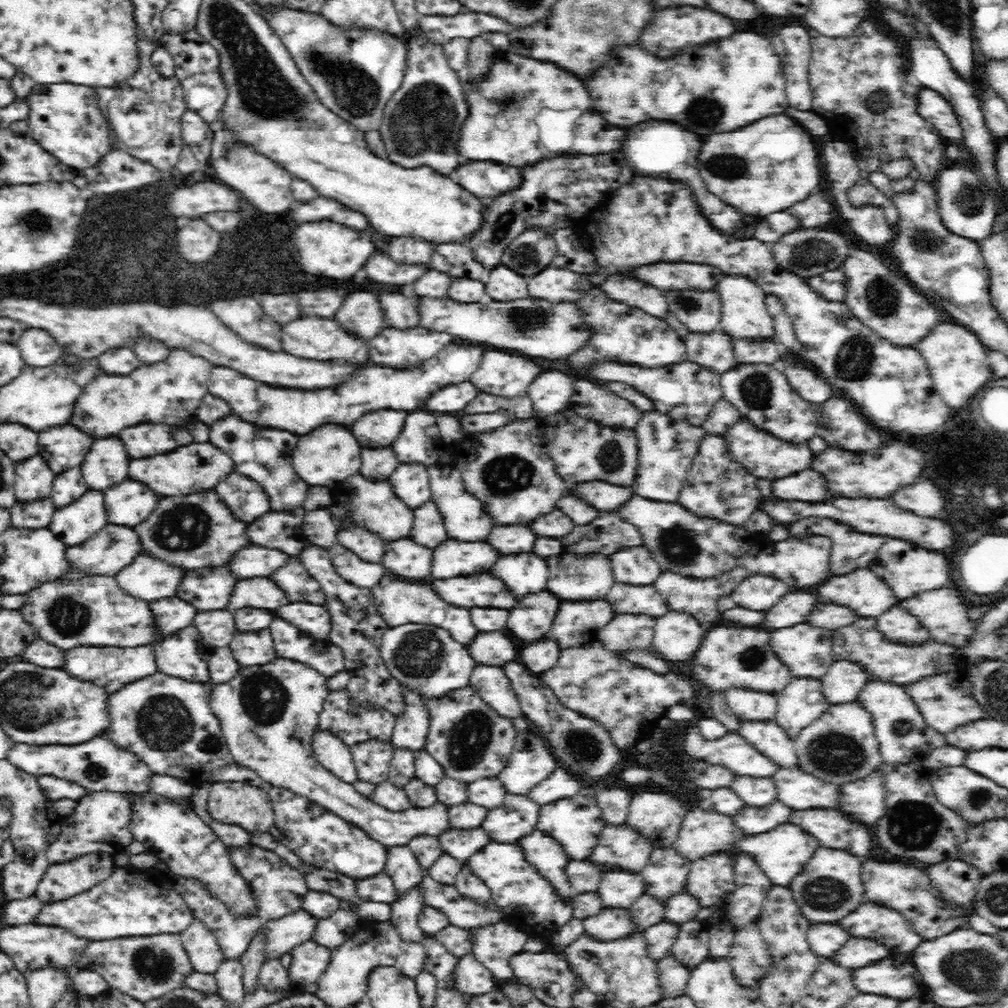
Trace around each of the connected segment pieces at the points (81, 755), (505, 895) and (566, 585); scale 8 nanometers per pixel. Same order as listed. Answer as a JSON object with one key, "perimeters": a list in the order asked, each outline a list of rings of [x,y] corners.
{"perimeters":[[[[98,736],[96,740],[88,740],[86,744],[50,744],[50,746],[32,746],[32,744],[14,743],[7,757],[8,762],[18,769],[43,776],[50,774],[56,778],[66,778],[66,781],[76,782],[88,790],[110,790],[124,794],[144,794],[151,791],[152,780],[156,773],[146,765],[135,753],[122,750],[112,744],[108,738]]],[[[492,841],[476,855],[468,859],[464,864],[472,866],[472,871],[479,876],[491,888],[491,900],[501,907],[524,906],[530,912],[536,914],[536,918],[542,918],[550,922],[552,926],[564,926],[575,915],[574,901],[570,897],[560,896],[556,892],[554,884],[544,877],[536,865],[528,862],[527,854],[522,845],[514,841],[512,844],[504,844],[503,841]]],[[[592,552],[592,554],[558,554],[558,556],[548,556],[548,566],[552,568],[552,576],[548,580],[548,590],[556,592],[556,596],[560,596],[562,600],[593,601],[604,599],[615,583],[615,573],[613,572],[611,560],[609,555],[604,553]]]]}

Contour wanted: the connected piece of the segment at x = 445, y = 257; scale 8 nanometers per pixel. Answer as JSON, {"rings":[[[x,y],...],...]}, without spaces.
{"rings":[[[469,242],[436,245],[434,256],[427,267],[464,278],[482,278],[482,274],[486,272],[486,268],[480,262],[476,262]]]}

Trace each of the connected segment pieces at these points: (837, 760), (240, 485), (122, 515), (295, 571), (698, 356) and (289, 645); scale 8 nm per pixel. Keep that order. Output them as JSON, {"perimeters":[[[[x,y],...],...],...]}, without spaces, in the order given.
{"perimeters":[[[[860,700],[830,705],[820,719],[804,728],[795,739],[797,765],[822,780],[836,780],[840,786],[848,780],[861,780],[869,776],[873,769],[884,764],[873,722],[872,713],[863,707]]],[[[234,471],[228,480],[216,485],[216,492],[223,497],[223,501],[236,512],[238,520],[256,520],[272,510],[268,493],[260,484]]],[[[124,480],[104,492],[108,496],[108,520],[120,526],[144,522],[156,508],[158,496],[138,480]]],[[[298,558],[292,560],[296,560],[296,564],[290,564],[288,568],[279,568],[280,572],[274,572],[274,576],[270,576],[272,580],[276,580],[276,584],[288,593],[291,602],[325,605],[325,594],[320,583],[306,572]]],[[[723,330],[714,332],[689,332],[684,344],[687,360],[722,374],[738,365],[733,337]]],[[[286,617],[275,618],[269,629],[276,642],[278,657],[300,661],[328,677],[345,670],[348,663],[339,646],[330,640],[304,634],[298,626],[290,624],[291,621]]]]}

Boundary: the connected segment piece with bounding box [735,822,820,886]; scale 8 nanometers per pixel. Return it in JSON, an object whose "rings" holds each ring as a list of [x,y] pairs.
{"rings":[[[788,822],[774,830],[759,835],[749,835],[737,846],[735,854],[752,855],[754,861],[760,865],[762,871],[774,885],[789,886],[814,858],[814,852],[818,850],[818,846],[820,846],[820,842],[810,832],[804,832],[800,826]]]}

